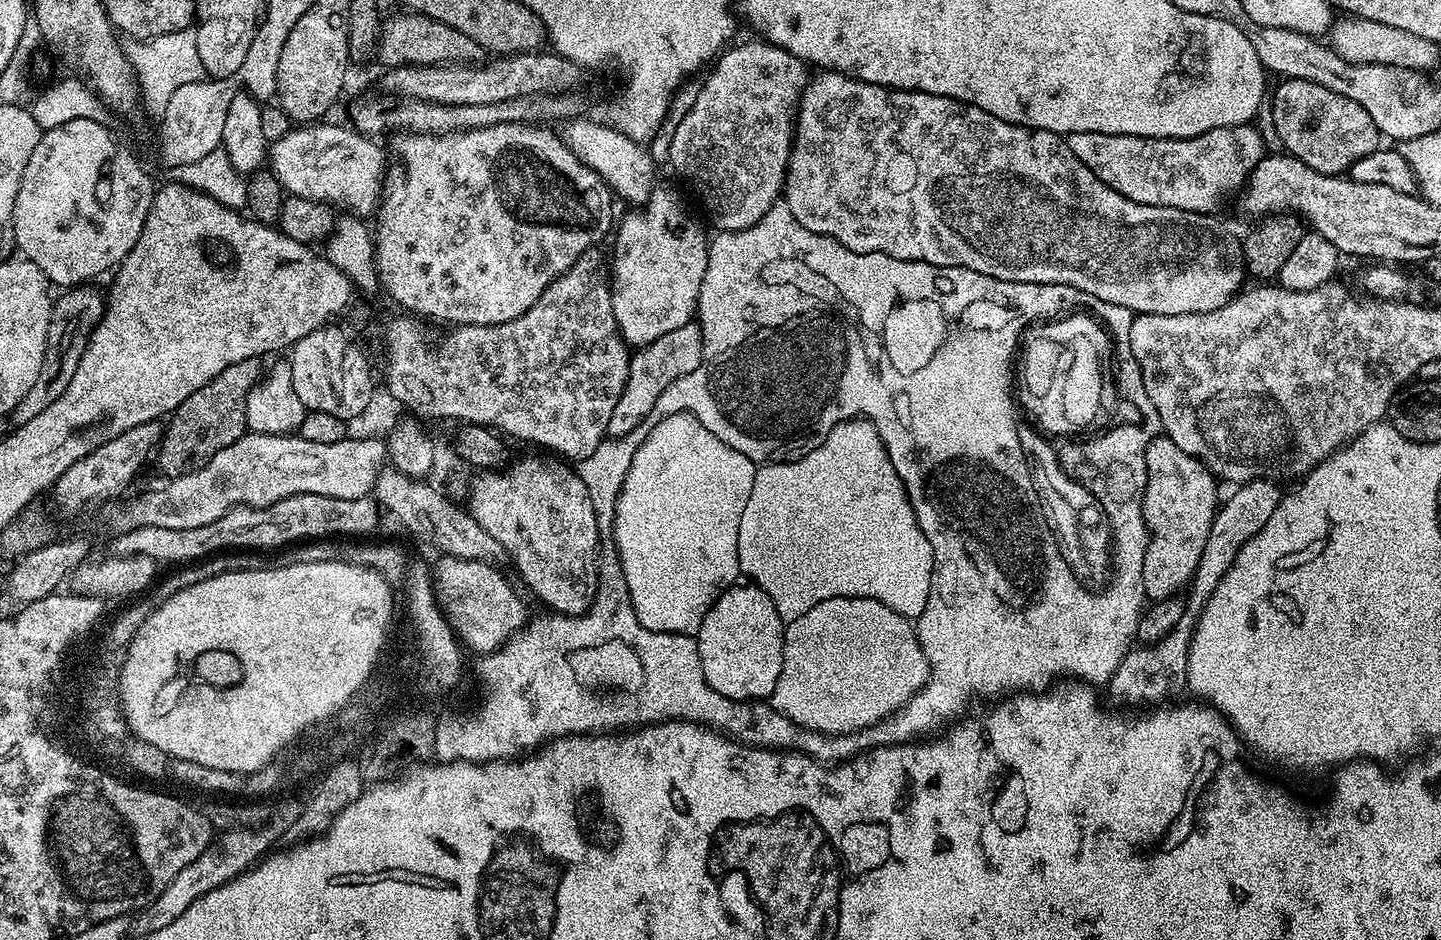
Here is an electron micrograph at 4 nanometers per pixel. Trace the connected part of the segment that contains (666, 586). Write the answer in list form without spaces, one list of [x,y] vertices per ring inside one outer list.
[[[669,412],[652,428],[652,433],[640,444],[636,453],[631,453],[630,463],[620,486],[619,495],[614,505],[612,518],[612,540],[616,544],[616,552],[620,555],[620,568],[624,571],[624,584],[628,587],[626,599],[634,610],[636,620],[643,624],[662,624],[662,628],[688,628],[688,624],[697,624],[707,611],[709,605],[716,599],[718,593],[731,581],[732,575],[737,575],[736,566],[736,523],[740,520],[740,511],[747,502],[752,483],[754,482],[757,465],[753,464],[746,454],[726,446],[720,436],[715,436],[702,422],[698,422],[689,412]]]

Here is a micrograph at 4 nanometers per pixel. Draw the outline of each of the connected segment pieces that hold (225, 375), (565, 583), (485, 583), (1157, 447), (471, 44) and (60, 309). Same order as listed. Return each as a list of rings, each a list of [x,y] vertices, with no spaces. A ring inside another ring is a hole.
[[[255,357],[244,359],[192,392],[171,412],[156,448],[156,466],[171,478],[185,474],[198,461],[206,461],[220,449],[230,446],[246,432],[243,410],[247,394],[261,377],[261,364]]]
[[[536,456],[525,460],[513,459],[499,470],[484,470],[472,480],[472,489],[468,492],[466,508],[505,550],[507,559],[516,563],[522,579],[528,588],[544,604],[549,604],[553,613],[561,616],[578,616],[588,608],[588,591],[596,580],[596,551],[602,547],[600,530],[596,525],[596,510],[593,495],[575,471],[567,468],[564,462],[547,464]]]
[[[441,555],[438,560],[435,566],[432,566],[433,590],[436,601],[447,618],[448,625],[451,628],[455,624],[484,624],[484,632],[468,632],[468,638],[463,647],[468,650],[473,649],[476,654],[495,652],[497,648],[506,643],[513,632],[525,623],[526,615],[524,616],[524,606],[521,600],[495,565],[448,555]]]
[[[1154,438],[1144,451],[1148,481],[1144,487],[1142,511],[1148,527],[1148,545],[1142,562],[1142,586],[1145,597],[1151,601],[1165,600],[1191,581],[1218,507],[1217,477],[1203,466],[1168,468],[1163,443],[1163,439]]]
[[[399,10],[380,25],[379,39],[374,47],[375,59],[380,59],[384,66],[402,64],[474,64],[483,61],[486,49],[474,38],[466,38],[462,30],[446,26],[429,16],[417,12]]]
[[[83,284],[83,285],[75,285],[69,289],[65,289],[62,293],[59,293],[60,296],[53,301],[53,308],[55,308],[56,312],[54,312],[54,318],[48,318],[48,321],[52,324],[52,326],[47,326],[47,334],[50,335],[50,354],[48,354],[48,360],[46,360],[46,364],[44,365],[44,370],[42,370],[42,374],[40,374],[40,378],[35,379],[33,385],[25,392],[24,396],[22,396],[14,407],[9,415],[8,420],[13,427],[20,427],[24,425],[26,422],[34,418],[35,415],[40,414],[44,410],[46,410],[47,406],[58,399],[64,392],[66,386],[69,385],[70,378],[73,377],[74,370],[77,368],[77,362],[80,360],[80,355],[84,351],[84,348],[87,344],[88,337],[92,333],[92,329],[96,327],[97,321],[100,320],[101,314],[104,312],[105,299],[103,295],[99,294],[99,292],[92,288],[93,285]],[[68,318],[82,318],[82,322],[76,322],[76,326],[72,326],[70,322],[68,322]],[[60,330],[70,330],[70,342],[74,342],[74,350],[72,350],[72,356],[66,360],[66,364],[62,364],[62,370],[60,370],[60,366],[58,366],[58,332]]]

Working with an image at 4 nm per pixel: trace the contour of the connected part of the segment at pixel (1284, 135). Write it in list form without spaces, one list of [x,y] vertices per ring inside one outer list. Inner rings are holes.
[[[1287,78],[1279,81],[1276,89],[1271,89],[1270,103],[1274,110],[1274,124],[1276,126],[1275,139],[1284,143],[1283,151],[1287,155],[1306,162],[1314,170],[1318,170],[1327,176],[1344,174],[1351,169],[1352,163],[1366,154],[1376,151],[1381,147],[1382,137],[1378,126],[1374,126],[1374,118],[1358,106],[1350,98],[1342,94],[1334,94],[1334,90],[1326,90],[1326,86],[1318,86],[1314,82],[1306,82],[1302,78]]]

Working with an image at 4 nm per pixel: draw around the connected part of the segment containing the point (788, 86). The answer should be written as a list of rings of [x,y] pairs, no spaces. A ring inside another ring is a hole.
[[[763,38],[755,39],[756,40],[744,40],[741,44],[733,43],[731,46],[725,47],[723,51],[715,57],[714,63],[707,69],[707,71],[709,70],[708,77],[705,78],[704,84],[701,83],[699,85],[697,97],[694,98],[692,107],[690,110],[686,110],[685,117],[677,123],[677,128],[674,130],[669,144],[667,167],[672,167],[673,170],[692,187],[692,192],[700,199],[700,204],[704,207],[704,212],[708,215],[709,222],[716,227],[716,230],[724,234],[741,232],[750,226],[754,226],[770,211],[773,204],[781,199],[784,190],[784,176],[788,173],[788,159],[792,153],[794,113],[799,105],[800,95],[804,93],[804,88],[808,85],[810,79],[810,68],[804,60],[787,52],[781,45],[772,44],[769,40]]]

